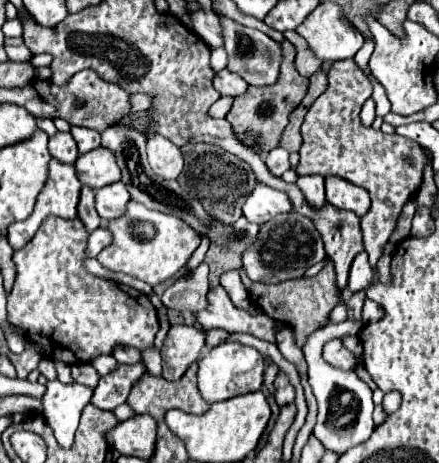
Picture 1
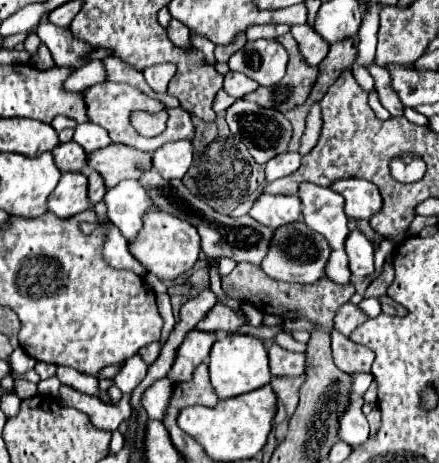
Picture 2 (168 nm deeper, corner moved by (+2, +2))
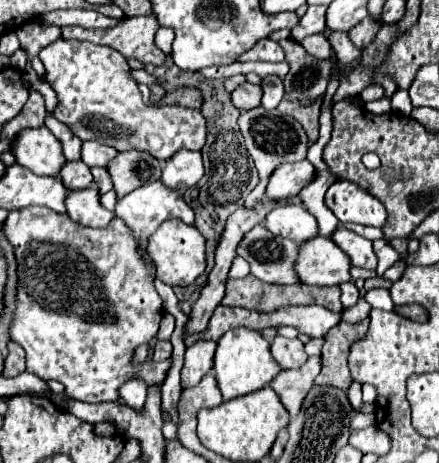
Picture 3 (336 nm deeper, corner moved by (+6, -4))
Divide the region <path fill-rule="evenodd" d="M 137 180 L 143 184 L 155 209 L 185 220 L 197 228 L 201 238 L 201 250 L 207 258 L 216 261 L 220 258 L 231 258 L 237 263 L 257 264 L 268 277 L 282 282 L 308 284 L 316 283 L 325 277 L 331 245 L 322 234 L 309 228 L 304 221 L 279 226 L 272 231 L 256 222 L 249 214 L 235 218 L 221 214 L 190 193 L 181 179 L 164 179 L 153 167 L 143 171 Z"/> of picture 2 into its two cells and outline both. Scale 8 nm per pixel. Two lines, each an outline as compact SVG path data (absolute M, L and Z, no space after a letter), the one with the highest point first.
M153 167L143 171L137 180L143 184L155 209L185 220L197 228L201 238L201 250L207 258L216 259L216 261L220 258L231 258L237 263L248 262L259 265L264 256L267 256L273 231L260 222L256 222L249 214L235 218L221 214L190 193L181 179L164 179Z
M296 221L274 229L267 256L264 256L259 267L274 280L299 284L316 283L325 277L329 255L331 255L331 245L326 238L313 228L309 228L304 221Z

